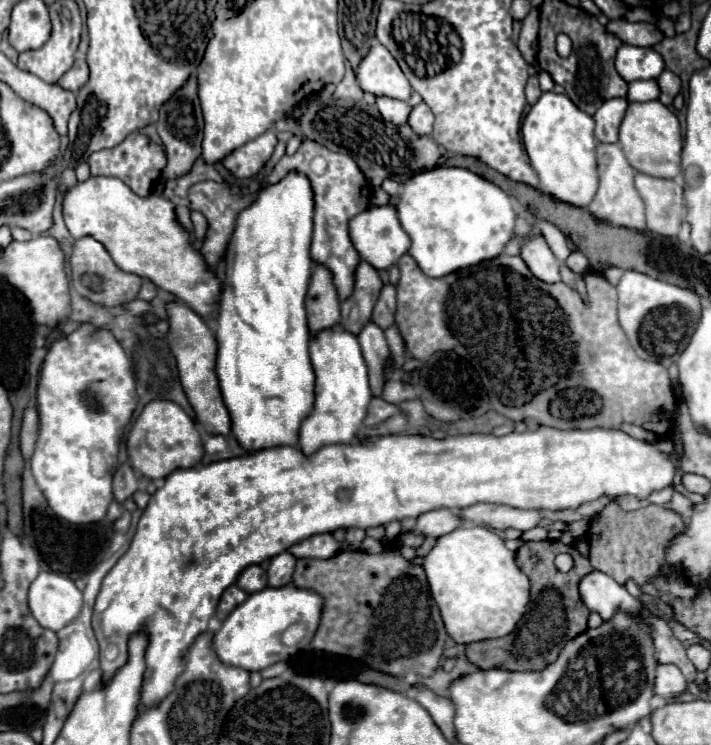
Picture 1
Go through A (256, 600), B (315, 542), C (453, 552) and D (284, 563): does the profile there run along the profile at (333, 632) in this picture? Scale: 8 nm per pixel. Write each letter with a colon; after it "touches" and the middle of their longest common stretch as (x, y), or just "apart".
A: touches (318, 594)
B: touches (318, 558)
C: touches (435, 602)
D: touches (293, 572)

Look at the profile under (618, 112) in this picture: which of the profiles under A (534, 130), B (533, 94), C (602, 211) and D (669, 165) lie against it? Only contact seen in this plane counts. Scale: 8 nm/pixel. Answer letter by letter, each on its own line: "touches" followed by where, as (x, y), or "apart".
A: touches (593, 129)
B: apart
C: touches (607, 142)
D: touches (621, 122)

